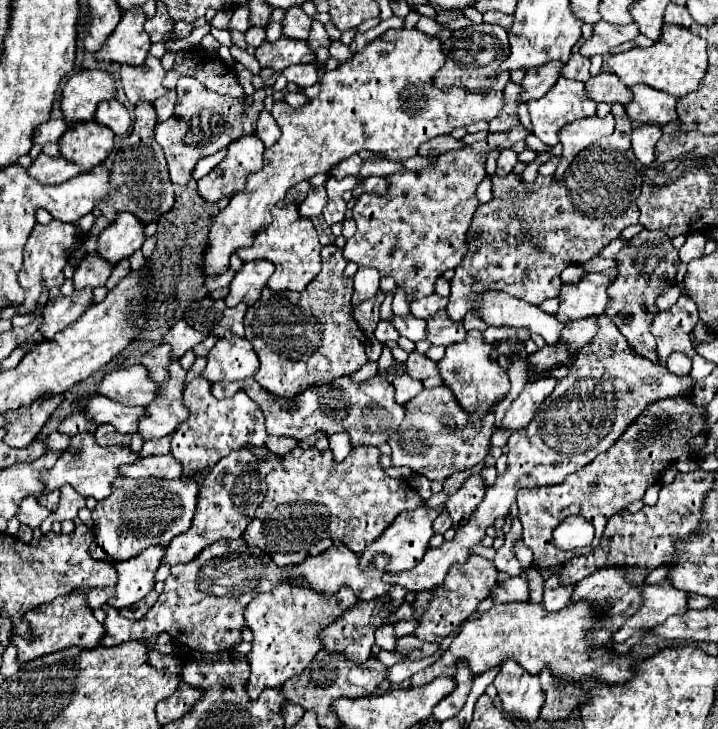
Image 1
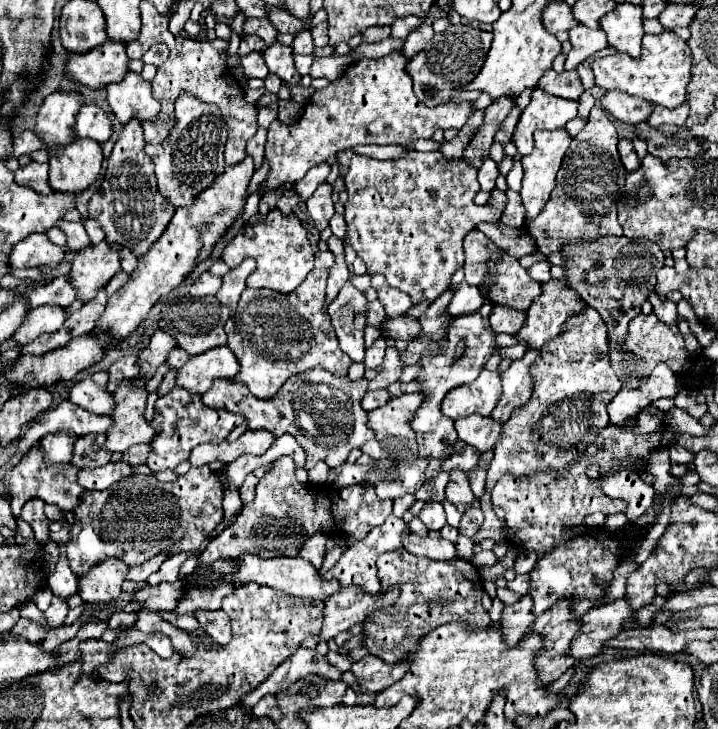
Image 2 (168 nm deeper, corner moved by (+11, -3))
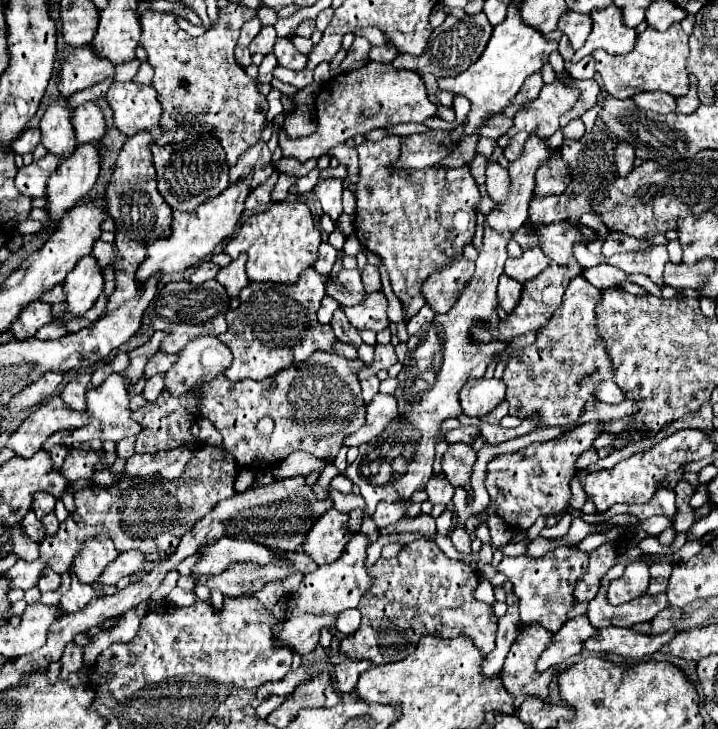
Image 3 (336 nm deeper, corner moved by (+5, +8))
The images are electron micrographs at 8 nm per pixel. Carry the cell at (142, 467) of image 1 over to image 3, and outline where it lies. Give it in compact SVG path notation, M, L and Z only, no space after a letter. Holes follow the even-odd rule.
M72 449L60 469L62 469L62 473L66 473L66 479L68 479L68 481L90 479L90 477L94 475L94 471L96 471L94 465L100 465L104 457L106 457L104 451Z

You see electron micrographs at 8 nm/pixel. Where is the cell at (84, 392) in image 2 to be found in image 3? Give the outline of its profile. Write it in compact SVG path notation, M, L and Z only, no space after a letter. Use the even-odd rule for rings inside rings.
M82 373L64 387L62 399L66 401L66 405L70 405L70 409L78 409L78 411L86 409L86 393L88 393L90 377L92 377L90 373Z

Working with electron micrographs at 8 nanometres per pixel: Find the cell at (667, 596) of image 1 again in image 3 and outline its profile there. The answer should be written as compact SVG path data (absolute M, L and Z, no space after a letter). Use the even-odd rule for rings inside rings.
M588 615L568 619L566 625L552 637L552 643L542 653L542 657L538 661L538 671L554 667L554 665L566 661L568 657L580 653L584 641L594 637L594 633L598 633L598 629L594 625L590 625Z

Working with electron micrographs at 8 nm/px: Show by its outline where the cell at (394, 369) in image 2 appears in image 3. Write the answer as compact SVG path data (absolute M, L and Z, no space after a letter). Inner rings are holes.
M388 343L388 345L376 345L376 357L374 357L374 361L370 365L366 365L360 371L360 379L374 377L380 369L390 369L394 363L398 363L394 345L392 343Z

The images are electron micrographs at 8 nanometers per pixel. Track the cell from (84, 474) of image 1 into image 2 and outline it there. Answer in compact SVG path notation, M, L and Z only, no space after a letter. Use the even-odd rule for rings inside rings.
M30 450L28 456L24 456L20 460L20 464L14 466L4 476L4 486L6 486L6 494L10 496L12 516L20 516L22 506L32 498L40 498L46 504L54 504L62 512L74 510L80 502L82 492L84 492L84 488L80 488L76 484L76 474L78 474L78 468L74 464L52 464L50 466L50 464L44 462L44 452L42 450Z

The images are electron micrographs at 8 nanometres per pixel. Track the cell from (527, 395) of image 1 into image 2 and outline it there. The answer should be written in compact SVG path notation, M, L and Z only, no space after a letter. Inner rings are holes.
M472 414L472 416L456 420L458 440L478 448L480 452L486 452L486 450L494 448L494 444L500 438L500 430L502 430L502 424L494 422L488 416L482 418L478 414Z

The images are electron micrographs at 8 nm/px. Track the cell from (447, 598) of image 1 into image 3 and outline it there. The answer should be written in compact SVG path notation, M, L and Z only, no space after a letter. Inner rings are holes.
M416 539L400 549L400 553L392 559L380 557L374 565L374 585L366 591L366 597L358 603L362 613L360 629L340 643L340 651L346 653L350 659L370 659L374 665L386 665L390 661L398 661L398 653L390 649L414 647L418 645L420 637L426 633L438 633L442 637L456 637L456 633L466 633L482 653L490 653L494 649L496 631L498 631L498 617L492 613L492 605L478 601L472 593L480 583L480 575L468 563L450 559L434 541Z

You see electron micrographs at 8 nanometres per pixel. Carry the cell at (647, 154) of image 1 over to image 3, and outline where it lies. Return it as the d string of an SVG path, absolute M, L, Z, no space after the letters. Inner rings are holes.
M618 141L618 147L616 147L616 165L618 165L618 173L620 175L626 175L634 169L634 147L626 141Z

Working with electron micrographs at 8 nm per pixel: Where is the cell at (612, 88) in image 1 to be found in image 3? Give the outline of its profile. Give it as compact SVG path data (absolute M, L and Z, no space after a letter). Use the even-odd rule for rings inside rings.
M642 91L642 93L636 93L632 97L632 101L636 103L636 107L640 109L646 109L646 111L656 111L656 113L670 113L674 111L676 107L676 99L670 97L668 93L662 93L662 91Z

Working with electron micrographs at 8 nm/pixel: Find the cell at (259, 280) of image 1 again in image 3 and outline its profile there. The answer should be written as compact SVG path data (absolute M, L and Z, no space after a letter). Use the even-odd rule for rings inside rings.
M242 253L238 259L234 259L228 267L222 267L220 273L216 275L216 281L226 287L232 301L236 301L240 289L244 289L250 283L244 265L246 265L246 253Z

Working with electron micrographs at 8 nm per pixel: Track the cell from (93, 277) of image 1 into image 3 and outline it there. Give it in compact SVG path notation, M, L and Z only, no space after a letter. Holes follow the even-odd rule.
M56 285L54 289L50 289L50 293L44 293L42 295L42 301L46 301L46 303L60 303L60 301L64 301L66 299L66 293L64 293L64 287L62 285Z

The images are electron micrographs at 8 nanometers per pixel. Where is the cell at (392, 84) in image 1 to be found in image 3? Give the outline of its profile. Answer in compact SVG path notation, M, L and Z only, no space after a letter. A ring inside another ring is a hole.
M368 61L364 67L346 71L342 77L326 81L316 95L316 131L304 139L290 139L284 129L278 131L278 145L284 157L294 157L300 163L318 159L332 147L346 139L368 133L378 127L392 127L400 123L426 123L430 117L438 117L438 107L428 99L426 87L418 73L408 69L396 69L390 63Z

